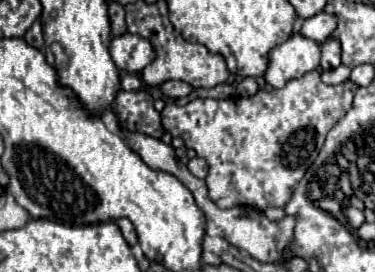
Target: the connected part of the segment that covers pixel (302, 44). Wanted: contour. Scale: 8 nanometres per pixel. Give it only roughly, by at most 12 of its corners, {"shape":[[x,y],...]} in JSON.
{"shape":[[296,33],[270,53],[264,79],[280,89],[320,67],[320,45]]}

